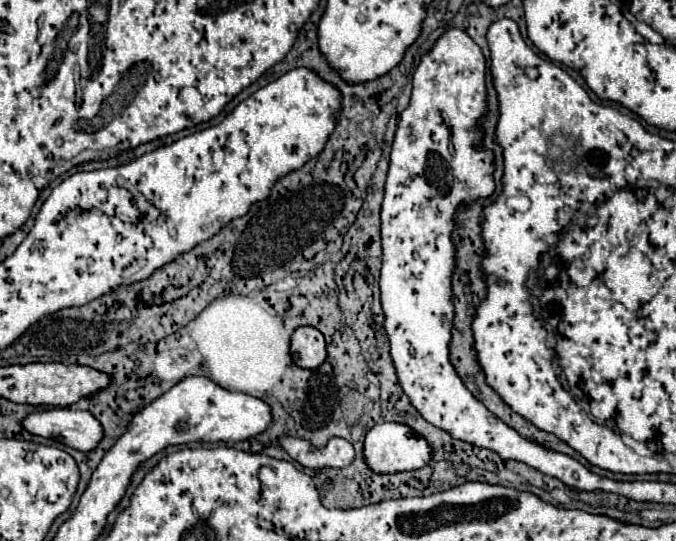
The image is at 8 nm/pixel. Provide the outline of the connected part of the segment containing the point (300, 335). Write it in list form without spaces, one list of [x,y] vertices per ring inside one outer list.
[[[297,327],[291,335],[291,357],[303,369],[317,369],[325,357],[325,339],[315,327]]]

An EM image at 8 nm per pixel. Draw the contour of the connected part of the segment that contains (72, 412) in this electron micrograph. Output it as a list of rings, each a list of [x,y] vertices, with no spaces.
[[[71,407],[31,413],[21,421],[21,427],[39,437],[59,439],[63,445],[77,451],[95,449],[103,437],[99,421],[89,411],[77,411]]]

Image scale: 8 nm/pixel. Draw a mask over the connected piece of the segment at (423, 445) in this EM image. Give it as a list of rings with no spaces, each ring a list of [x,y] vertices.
[[[379,423],[373,429],[367,431],[363,453],[367,467],[373,473],[403,473],[403,471],[415,471],[421,469],[431,461],[431,449],[423,437],[417,437],[407,425],[401,423]]]

